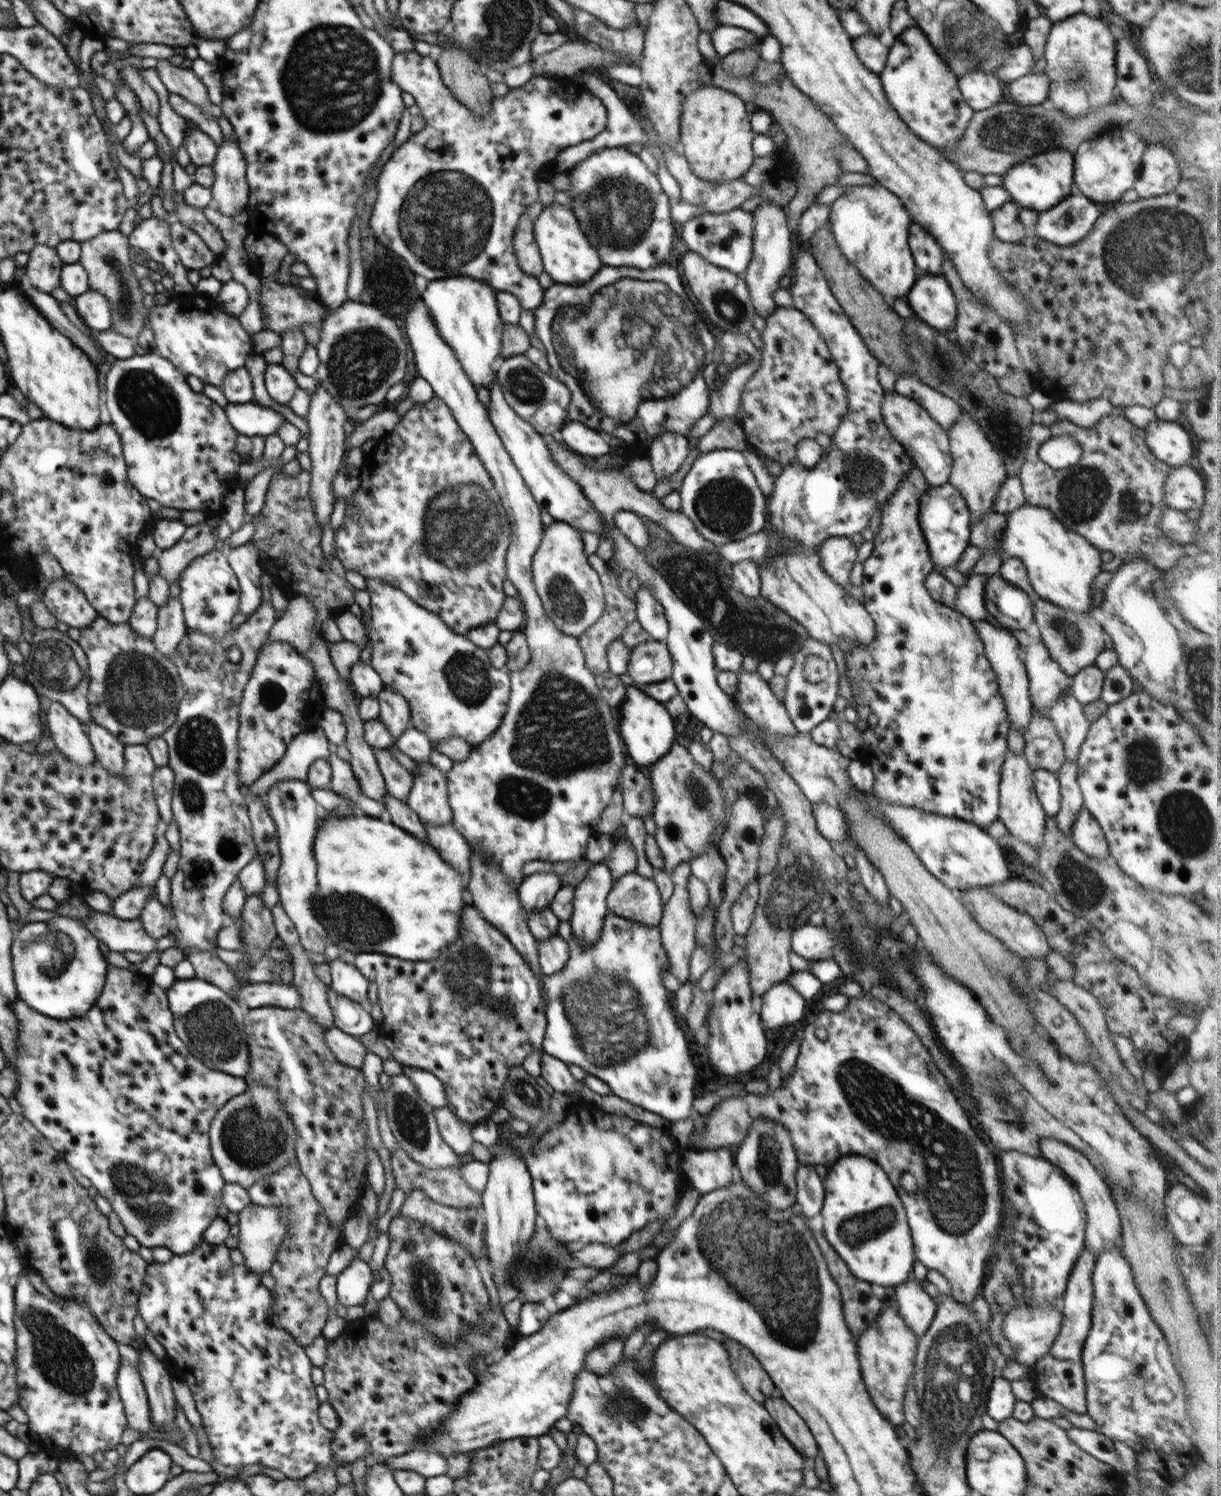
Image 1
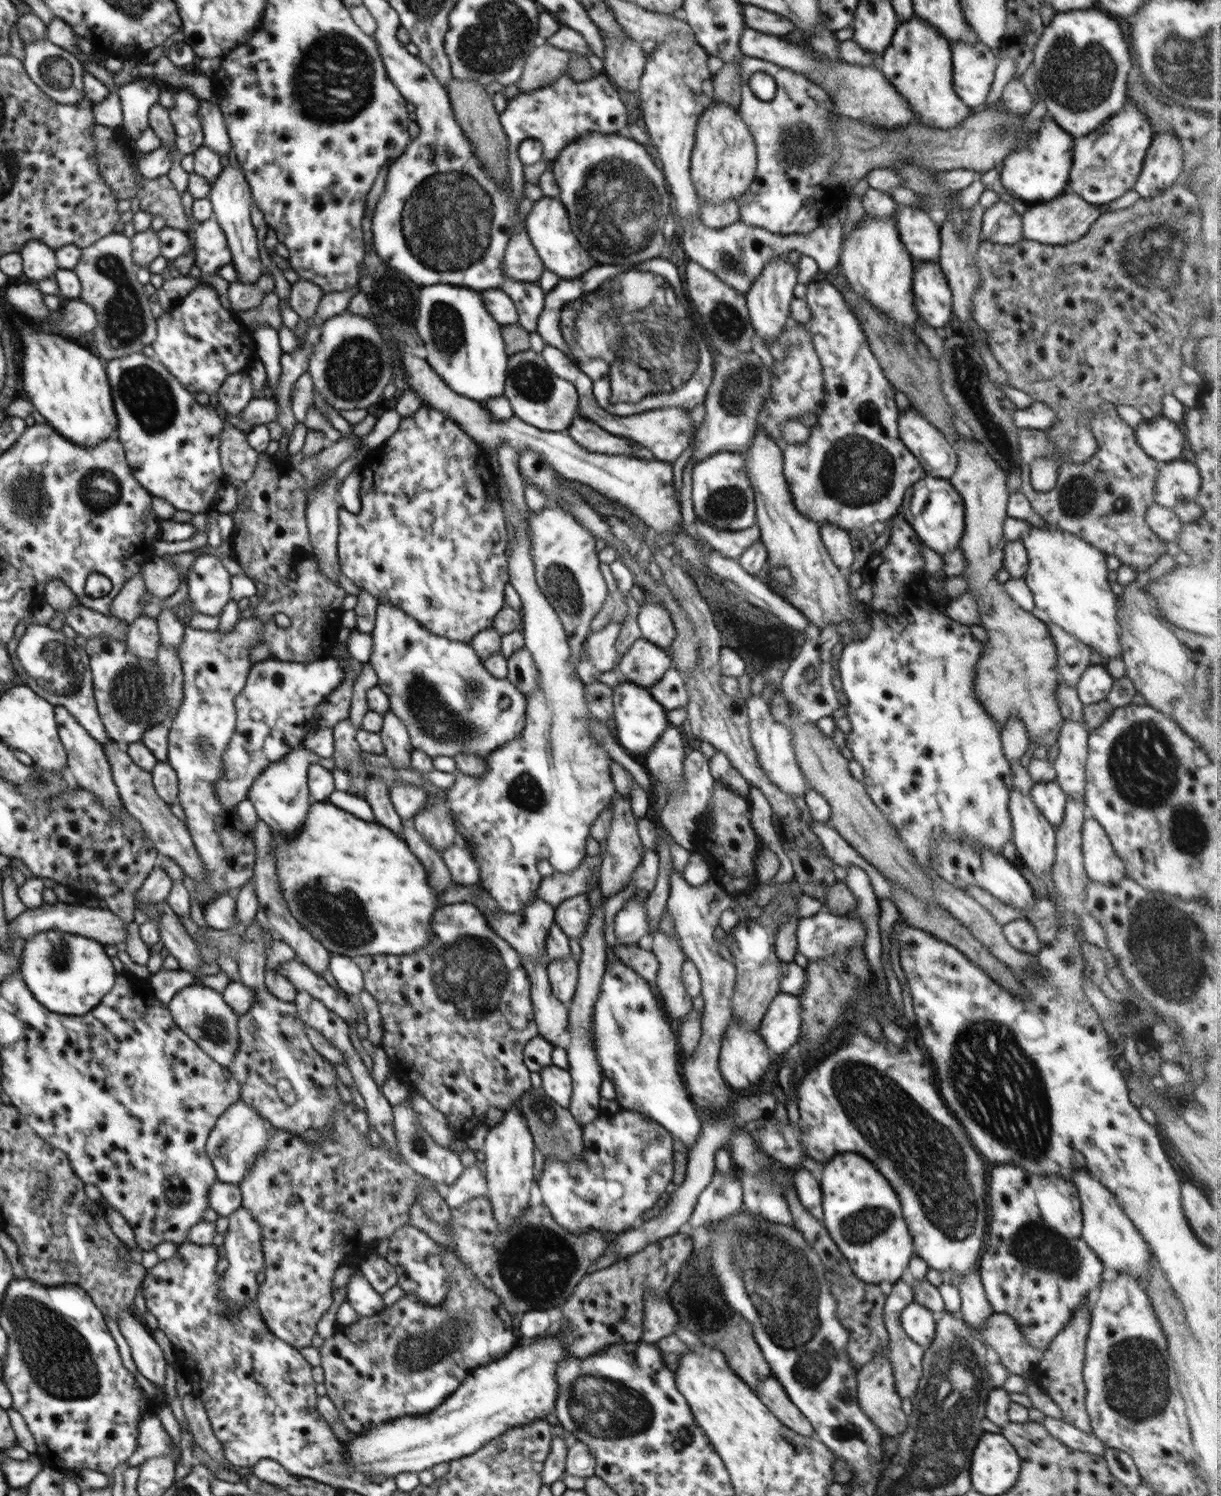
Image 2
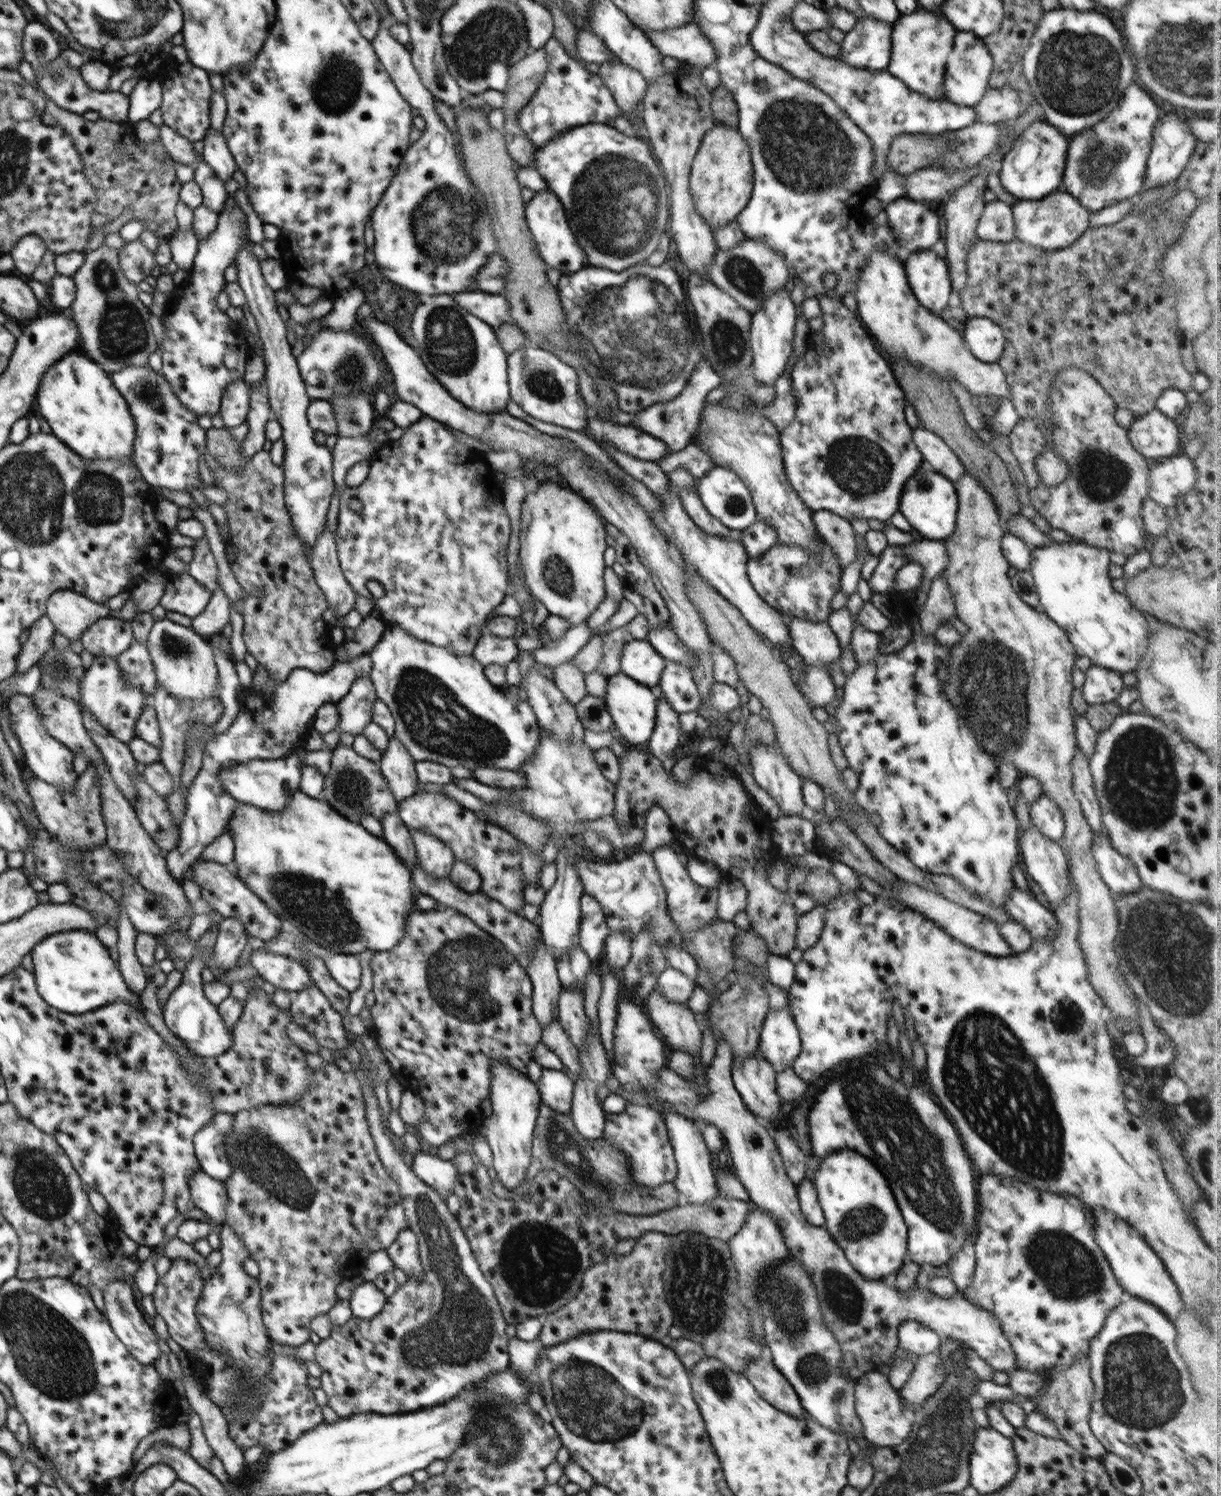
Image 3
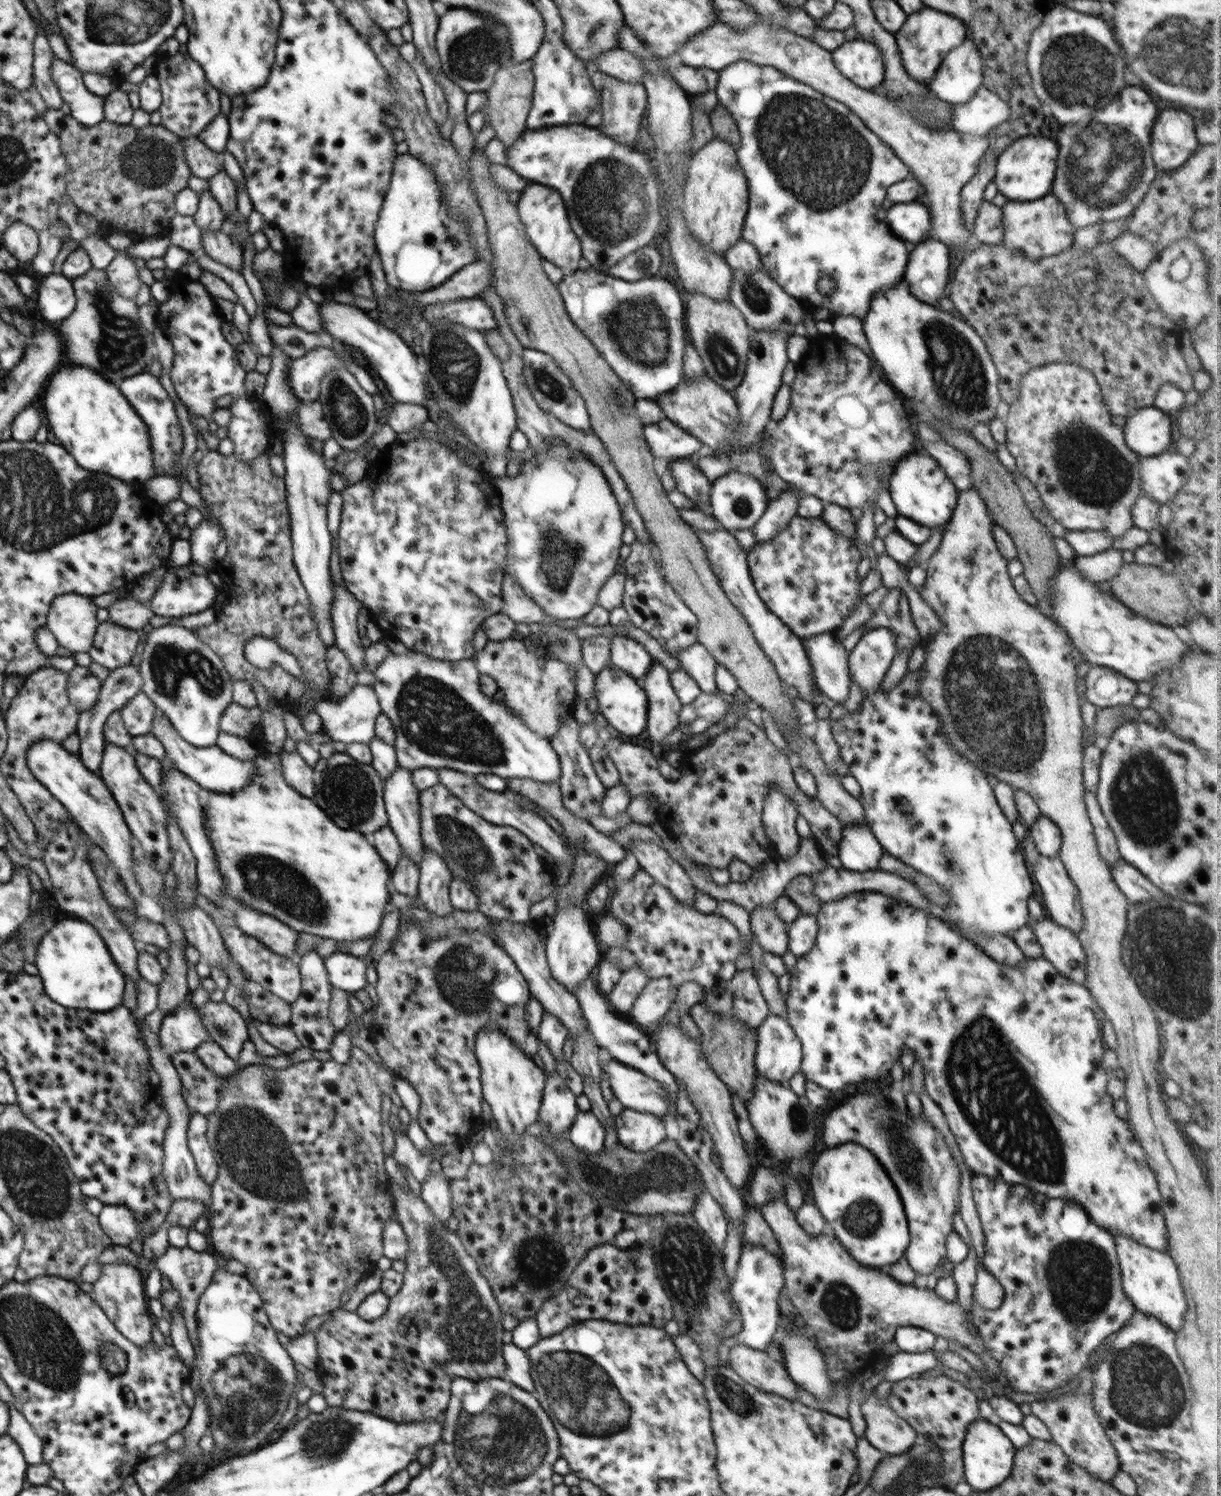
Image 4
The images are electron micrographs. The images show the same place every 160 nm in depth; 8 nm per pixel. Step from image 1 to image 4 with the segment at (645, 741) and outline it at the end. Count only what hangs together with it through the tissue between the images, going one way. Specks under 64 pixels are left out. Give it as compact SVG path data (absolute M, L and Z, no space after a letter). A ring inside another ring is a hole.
M618 667L603 668L595 675L595 695L599 712L612 728L624 736L638 736L647 728L648 699L641 683Z

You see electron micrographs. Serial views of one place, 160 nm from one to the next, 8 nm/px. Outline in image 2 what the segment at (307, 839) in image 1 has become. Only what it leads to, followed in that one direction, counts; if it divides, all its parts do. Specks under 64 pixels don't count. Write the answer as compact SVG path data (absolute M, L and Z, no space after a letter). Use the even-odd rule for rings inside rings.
M294 747L284 757L284 760L268 765L268 768L254 780L254 784L248 790L247 800L254 805L257 817L266 822L278 839L292 838L304 826L305 815L308 814L308 810L314 802L307 784L308 766L312 764L321 765L331 771L336 766L333 756L324 759L306 747Z

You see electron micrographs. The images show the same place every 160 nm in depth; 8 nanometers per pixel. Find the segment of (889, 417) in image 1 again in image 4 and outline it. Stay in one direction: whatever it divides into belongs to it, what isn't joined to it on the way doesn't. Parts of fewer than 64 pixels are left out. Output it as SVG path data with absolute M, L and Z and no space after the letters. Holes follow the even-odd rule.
M945 441L919 442L922 451L927 452L955 484L958 491L968 490L973 486L971 481L971 464L969 458L957 448Z

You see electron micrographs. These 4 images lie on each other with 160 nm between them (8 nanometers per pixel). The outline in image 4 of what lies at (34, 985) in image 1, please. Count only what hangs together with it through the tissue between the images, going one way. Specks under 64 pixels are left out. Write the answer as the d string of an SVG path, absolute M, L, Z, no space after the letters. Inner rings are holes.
M58 919L39 942L35 965L46 994L66 1008L107 1012L122 1005L124 975L114 962L104 939L92 925L78 919ZM144 1018L140 1026L140 1032L143 1034L144 1042L149 1050L149 1059L151 1065L158 1073L161 1080L161 1095L165 1102L165 1111L169 1114L169 1125L167 1126L165 1137L163 1140L164 1158L162 1163L162 1172L166 1186L168 1187L169 1195L175 1200L178 1199L194 1199L203 1202L204 1205L209 1206L211 1201L211 1185L202 1180L202 1177L196 1170L195 1160L187 1145L187 1130L189 1125L189 1118L192 1113L181 1090L181 1078L179 1072L175 1069L170 1057L164 1054L162 1047L160 1047L160 1036L146 1025Z

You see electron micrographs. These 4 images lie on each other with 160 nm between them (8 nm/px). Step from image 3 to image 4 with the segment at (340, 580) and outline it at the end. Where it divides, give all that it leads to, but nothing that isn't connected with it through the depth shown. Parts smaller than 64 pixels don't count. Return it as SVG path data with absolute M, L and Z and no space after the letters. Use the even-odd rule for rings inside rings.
M333 581L332 624L335 645L341 650L357 672L361 685L372 686L375 675L365 669L365 647L360 641L356 620L361 602L347 589Z

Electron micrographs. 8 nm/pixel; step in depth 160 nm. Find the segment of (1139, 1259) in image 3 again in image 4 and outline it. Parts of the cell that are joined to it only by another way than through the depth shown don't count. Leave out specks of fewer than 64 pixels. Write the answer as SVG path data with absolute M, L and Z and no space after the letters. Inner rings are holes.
M1116 1234L1114 1238L1122 1288L1136 1311L1160 1320L1166 1327L1178 1331L1184 1325L1184 1315L1188 1311L1187 1298L1181 1284L1177 1265L1169 1254L1147 1248L1136 1243L1129 1236Z

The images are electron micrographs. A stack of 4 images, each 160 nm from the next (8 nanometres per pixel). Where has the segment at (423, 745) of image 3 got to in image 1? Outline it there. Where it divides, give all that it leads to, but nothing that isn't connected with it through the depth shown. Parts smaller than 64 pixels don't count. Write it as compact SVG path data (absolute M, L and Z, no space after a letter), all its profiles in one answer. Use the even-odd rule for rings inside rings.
M366 578L371 598L371 623L367 632L372 642L371 667L380 675L385 688L401 694L410 705L411 724L424 733L434 748L439 740L461 736L471 745L482 744L502 724L511 693L509 671L494 668L488 649L478 648L465 635L456 634L433 612L422 608L399 588L380 580Z

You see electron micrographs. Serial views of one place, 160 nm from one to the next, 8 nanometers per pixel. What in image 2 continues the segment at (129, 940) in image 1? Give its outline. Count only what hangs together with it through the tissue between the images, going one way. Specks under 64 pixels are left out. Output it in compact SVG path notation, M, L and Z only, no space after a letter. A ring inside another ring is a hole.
M44 903L39 908L28 909L24 913L20 913L14 920L9 921L7 935L13 944L16 938L27 940L39 932L62 930L94 939L103 945L120 946L120 943L124 944L127 939L127 926L128 923L122 922L116 914L107 908L88 908L79 903L58 903L54 905Z

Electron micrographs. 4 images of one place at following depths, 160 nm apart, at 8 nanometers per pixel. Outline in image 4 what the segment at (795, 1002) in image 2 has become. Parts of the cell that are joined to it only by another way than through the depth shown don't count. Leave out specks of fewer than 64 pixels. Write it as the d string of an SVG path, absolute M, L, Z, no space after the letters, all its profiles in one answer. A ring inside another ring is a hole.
M769 1014L757 1028L757 1076L774 1082L790 1080L801 1070L800 1039L785 1016Z

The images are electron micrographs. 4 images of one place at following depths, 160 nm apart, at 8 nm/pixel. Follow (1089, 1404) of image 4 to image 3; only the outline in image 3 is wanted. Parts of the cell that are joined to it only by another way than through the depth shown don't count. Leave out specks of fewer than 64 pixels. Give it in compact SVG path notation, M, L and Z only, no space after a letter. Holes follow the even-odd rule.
M1086 1354L1077 1358L1066 1369L1053 1368L1051 1372L1048 1372L1049 1386L1047 1391L1035 1402L1035 1410L1054 1421L1059 1430L1059 1438L1064 1440L1066 1444L1090 1458L1102 1461L1108 1452L1092 1432L1089 1423L1095 1388L1090 1377L1090 1369L1091 1360Z

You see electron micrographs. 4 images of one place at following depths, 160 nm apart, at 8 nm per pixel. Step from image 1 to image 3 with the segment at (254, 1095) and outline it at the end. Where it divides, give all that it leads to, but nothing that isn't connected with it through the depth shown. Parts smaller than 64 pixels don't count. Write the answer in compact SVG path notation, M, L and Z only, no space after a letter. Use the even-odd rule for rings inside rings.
M221 1112L202 1125L193 1138L194 1152L201 1168L208 1176L225 1181L233 1171L225 1154L224 1139L231 1131L233 1114Z

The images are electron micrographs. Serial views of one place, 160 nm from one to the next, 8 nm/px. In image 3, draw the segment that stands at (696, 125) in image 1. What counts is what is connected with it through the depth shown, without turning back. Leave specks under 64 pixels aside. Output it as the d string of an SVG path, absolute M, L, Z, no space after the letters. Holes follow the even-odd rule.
M718 122L704 135L691 166L689 189L697 213L712 231L732 222L746 208L753 191L753 164L738 130Z

